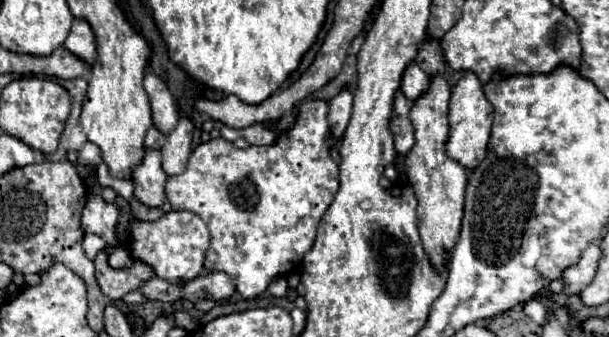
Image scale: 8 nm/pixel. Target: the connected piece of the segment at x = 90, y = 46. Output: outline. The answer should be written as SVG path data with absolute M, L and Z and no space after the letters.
M73 20L73 28L63 44L73 56L81 58L87 66L93 66L95 62L95 36L93 36L93 30L87 22L83 20Z

